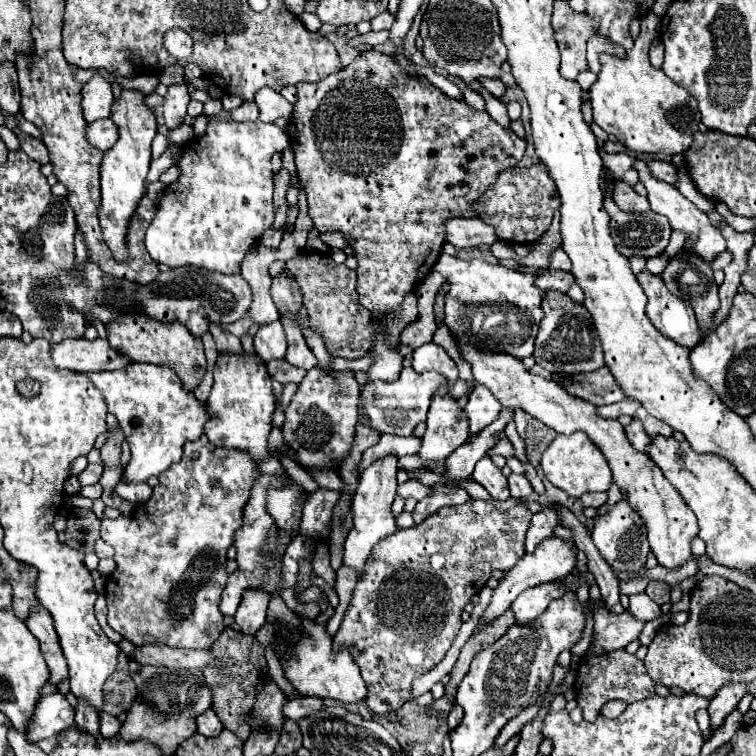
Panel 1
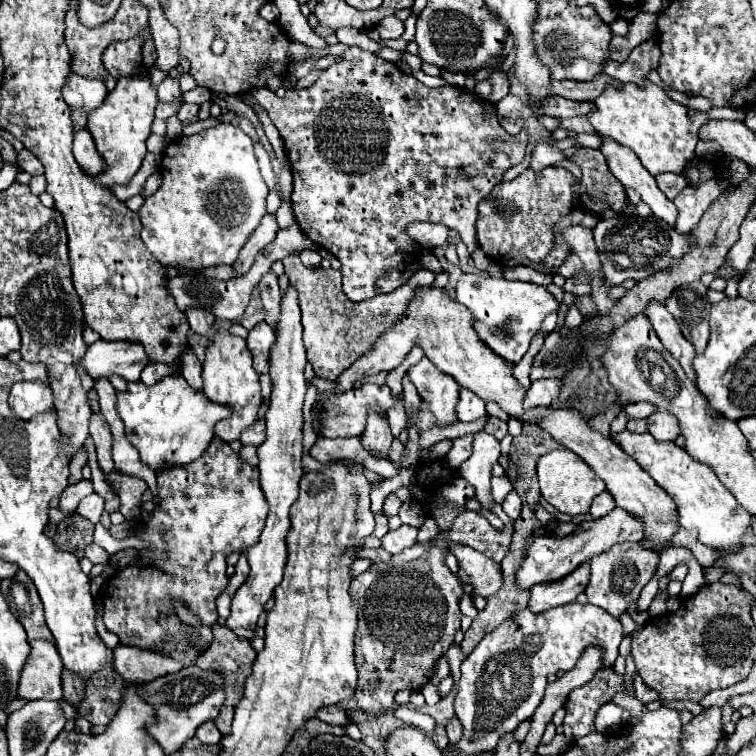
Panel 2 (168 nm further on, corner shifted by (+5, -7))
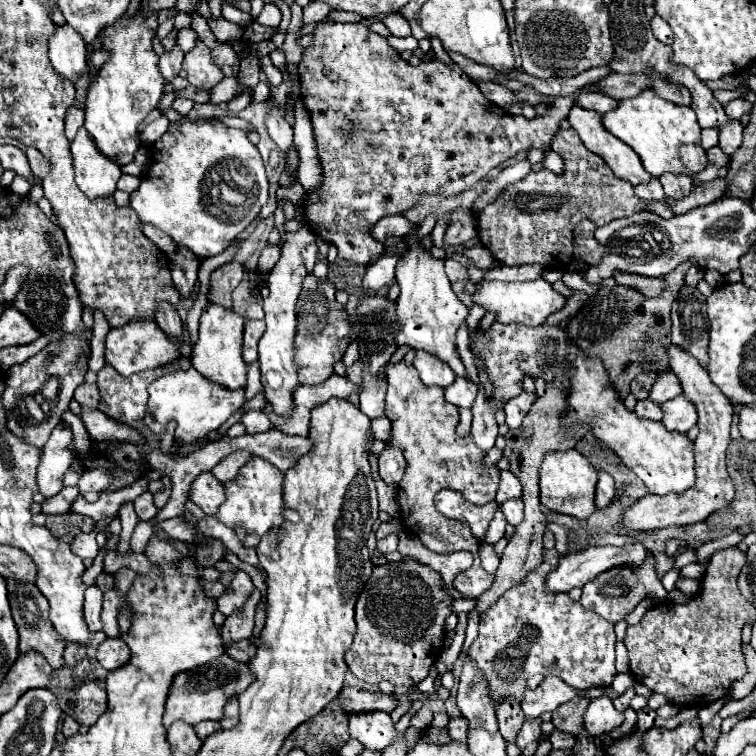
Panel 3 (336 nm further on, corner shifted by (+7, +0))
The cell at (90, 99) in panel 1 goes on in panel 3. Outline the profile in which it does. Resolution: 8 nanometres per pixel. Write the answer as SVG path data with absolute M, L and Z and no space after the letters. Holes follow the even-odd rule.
M58 26L56 32L50 38L50 62L54 66L54 70L70 80L70 82L78 82L86 72L88 72L88 64L86 64L86 44L80 38L80 34L74 32L72 26Z

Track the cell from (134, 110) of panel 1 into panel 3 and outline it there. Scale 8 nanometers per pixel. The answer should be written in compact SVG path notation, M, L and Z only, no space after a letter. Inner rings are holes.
M140 10L132 20L122 16L118 24L104 28L102 46L108 48L112 56L102 64L98 80L88 88L84 128L94 138L98 150L104 156L122 164L134 160L134 154L140 148L138 126L156 108L164 94L164 78L158 70L158 56L152 50L152 36L156 34L156 28L156 14L142 18Z

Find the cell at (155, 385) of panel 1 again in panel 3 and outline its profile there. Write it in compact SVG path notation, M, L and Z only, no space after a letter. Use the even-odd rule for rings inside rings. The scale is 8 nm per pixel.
M194 368L168 372L168 376L154 380L148 392L150 392L148 416L144 418L148 430L154 434L162 434L166 424L174 420L178 424L176 442L180 446L188 446L188 444L198 442L200 438L206 438L208 432L218 430L230 418L230 414L236 412L244 404L244 390L226 390L218 384L212 384Z

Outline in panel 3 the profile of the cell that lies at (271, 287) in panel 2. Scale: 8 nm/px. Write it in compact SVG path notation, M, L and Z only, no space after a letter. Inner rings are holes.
M266 246L264 252L260 254L260 262L258 262L258 270L262 272L262 276L268 276L268 272L276 266L276 260L280 258L280 248L278 246Z

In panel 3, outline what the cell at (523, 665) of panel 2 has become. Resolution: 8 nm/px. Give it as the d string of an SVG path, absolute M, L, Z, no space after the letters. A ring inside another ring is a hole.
M552 548L543 554L542 564L536 572L528 574L524 584L510 588L488 612L480 616L480 630L478 638L472 642L468 650L468 660L472 660L488 680L488 692L498 706L506 698L514 698L522 702L524 692L528 690L526 680L534 674L544 674L544 676L560 676L566 684L572 688L592 688L592 686L610 686L616 668L614 668L614 644L616 644L616 634L614 634L614 624L608 624L602 616L596 616L592 610L584 608L582 604L574 602L568 594L546 594L542 584L550 571L556 568L560 554Z

